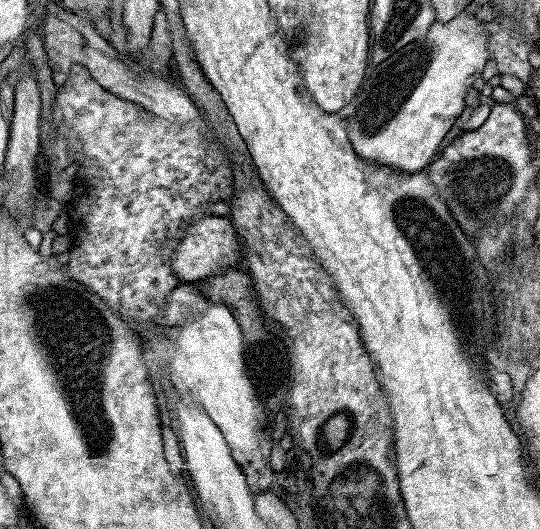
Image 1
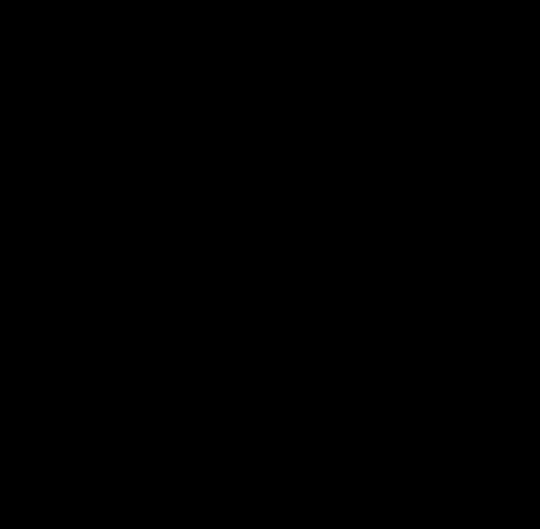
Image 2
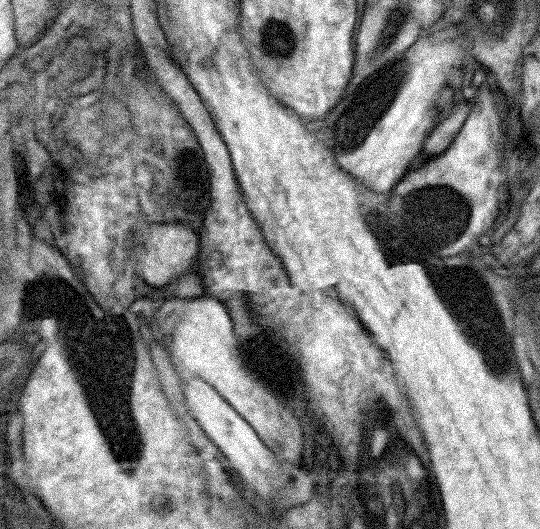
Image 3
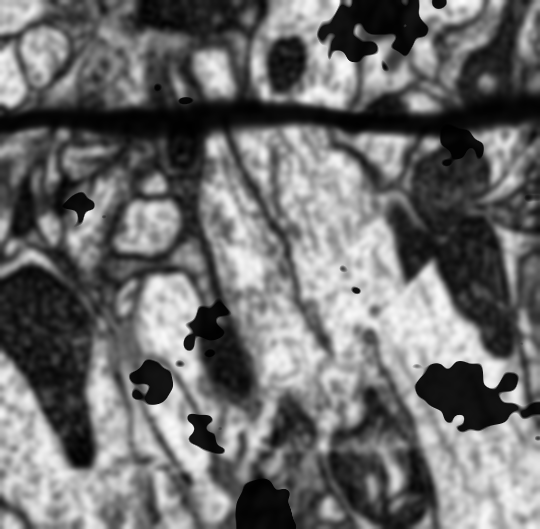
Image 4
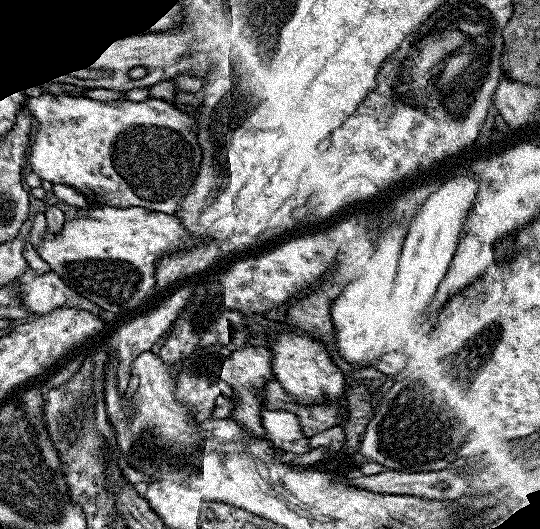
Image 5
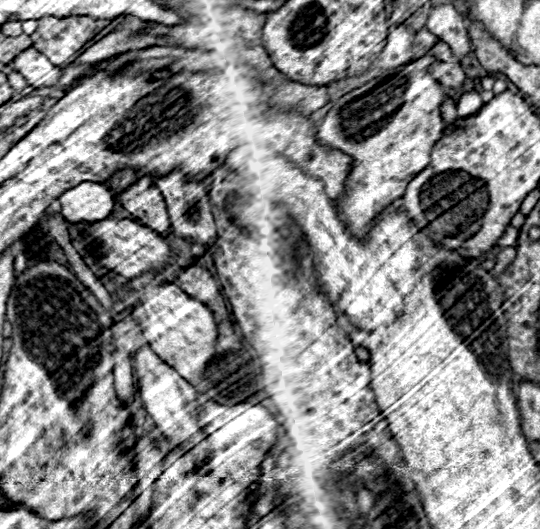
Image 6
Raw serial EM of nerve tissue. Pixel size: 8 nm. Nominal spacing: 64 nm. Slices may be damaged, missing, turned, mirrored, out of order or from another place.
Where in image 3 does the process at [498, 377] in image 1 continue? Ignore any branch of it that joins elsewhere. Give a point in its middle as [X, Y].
[529, 376]

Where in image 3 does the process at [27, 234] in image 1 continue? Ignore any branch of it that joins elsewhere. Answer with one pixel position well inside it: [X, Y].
[24, 235]

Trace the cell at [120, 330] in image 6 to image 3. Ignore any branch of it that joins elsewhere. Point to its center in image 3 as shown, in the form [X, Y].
[168, 317]

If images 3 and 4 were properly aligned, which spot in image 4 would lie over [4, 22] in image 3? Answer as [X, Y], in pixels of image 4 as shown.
[17, 62]

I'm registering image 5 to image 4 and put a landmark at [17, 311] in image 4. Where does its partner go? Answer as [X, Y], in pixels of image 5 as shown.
[424, 441]

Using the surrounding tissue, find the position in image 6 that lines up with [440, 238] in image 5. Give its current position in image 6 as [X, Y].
[183, 435]

